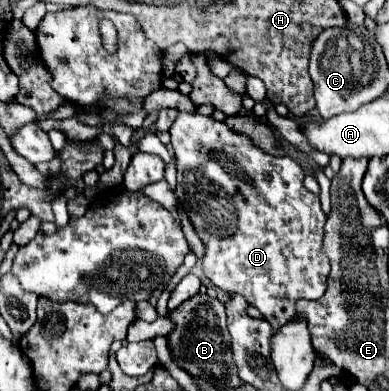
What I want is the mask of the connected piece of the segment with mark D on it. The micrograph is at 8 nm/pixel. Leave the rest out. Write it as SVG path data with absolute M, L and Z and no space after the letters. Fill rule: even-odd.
M179 112L169 132L177 160L175 196L207 246L203 274L219 290L245 296L275 330L289 324L295 318L295 302L299 298L321 298L329 276L329 260L321 250L327 216L321 210L319 196L303 188L301 166L289 156L277 158L259 150L247 136L199 112Z

